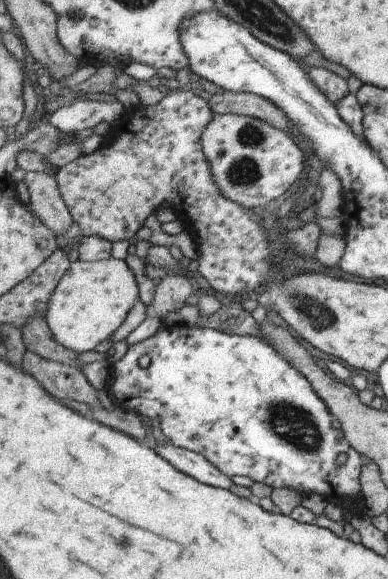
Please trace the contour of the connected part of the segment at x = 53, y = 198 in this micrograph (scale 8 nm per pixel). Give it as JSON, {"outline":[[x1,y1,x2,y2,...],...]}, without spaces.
{"outline":[[51,171,28,172,25,181,30,185,32,195,29,209,41,218,43,223,46,223,47,227,50,227,57,236,67,235,71,231,71,227,75,225,76,219,73,217,67,203,65,203,65,199,59,193,59,182,55,178,55,175]]}

